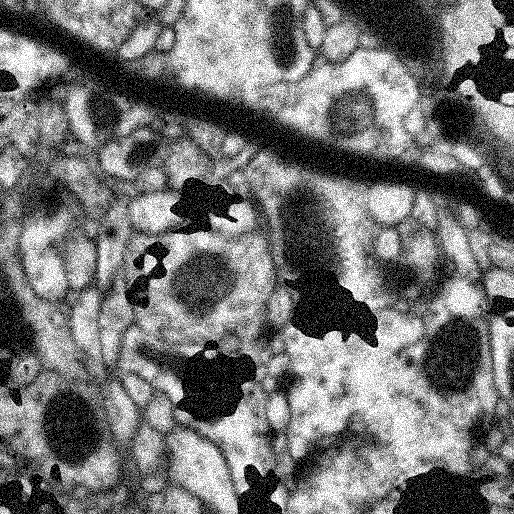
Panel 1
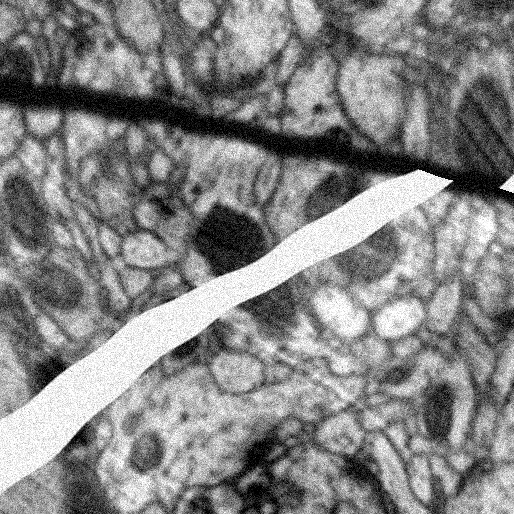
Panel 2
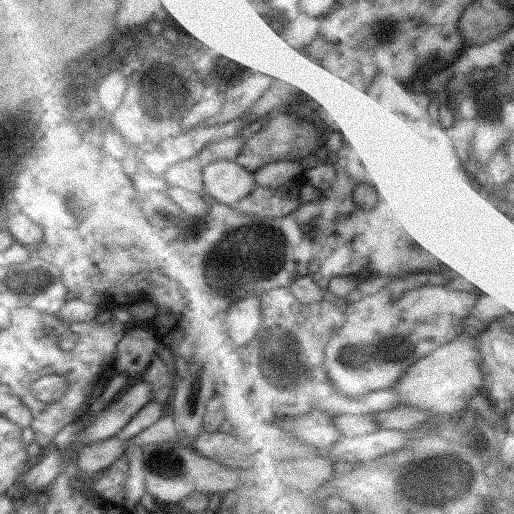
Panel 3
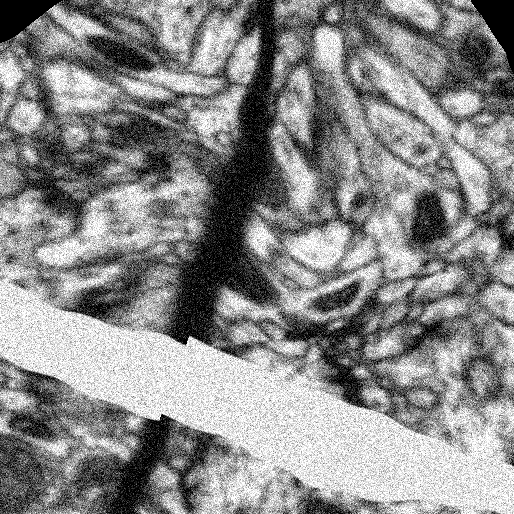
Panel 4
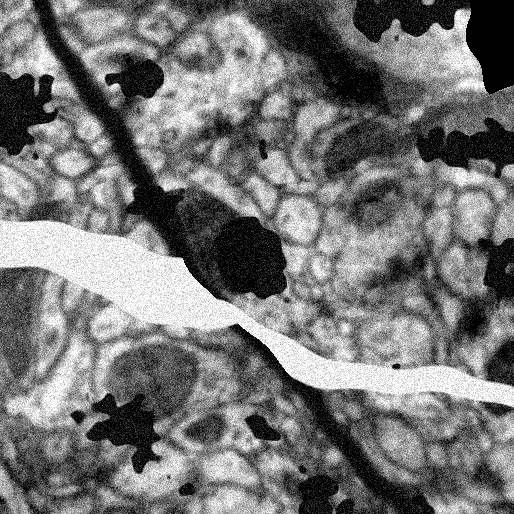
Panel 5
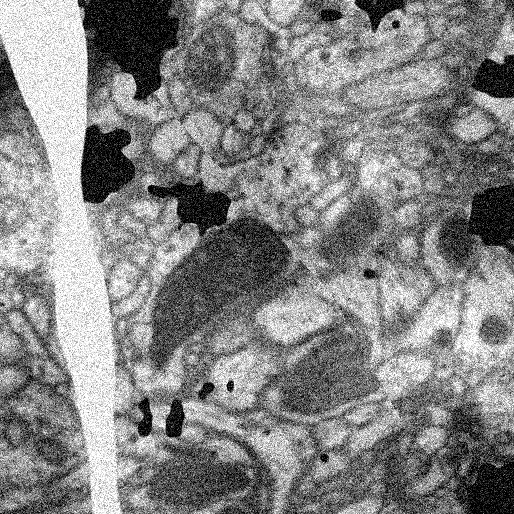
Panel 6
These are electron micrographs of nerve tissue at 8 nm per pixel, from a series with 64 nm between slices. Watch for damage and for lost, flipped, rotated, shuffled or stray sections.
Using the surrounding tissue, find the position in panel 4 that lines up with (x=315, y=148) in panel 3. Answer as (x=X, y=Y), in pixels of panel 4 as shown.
(x=167, y=265)

